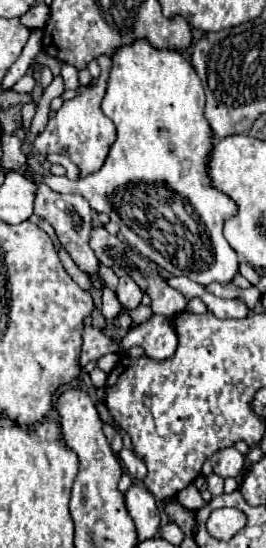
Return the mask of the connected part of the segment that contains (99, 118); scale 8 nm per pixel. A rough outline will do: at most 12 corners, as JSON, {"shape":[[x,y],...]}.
{"shape":[[111,60],[79,86],[35,148],[59,152],[81,178],[103,166],[115,124],[101,112]]}

